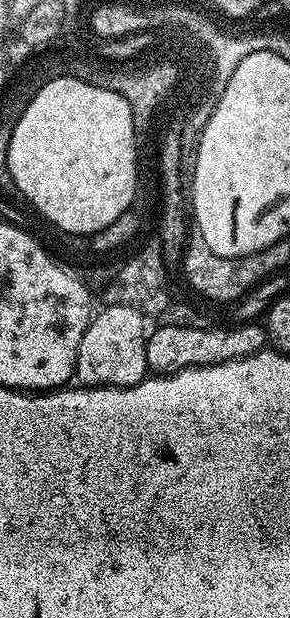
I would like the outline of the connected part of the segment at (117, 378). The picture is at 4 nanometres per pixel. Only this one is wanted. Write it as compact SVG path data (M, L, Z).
M124 304L102 306L98 311L90 319L88 328L84 332L84 340L80 340L80 352L76 356L76 368L74 369L77 381L84 386L135 386L140 384L148 376L146 365L147 315Z

